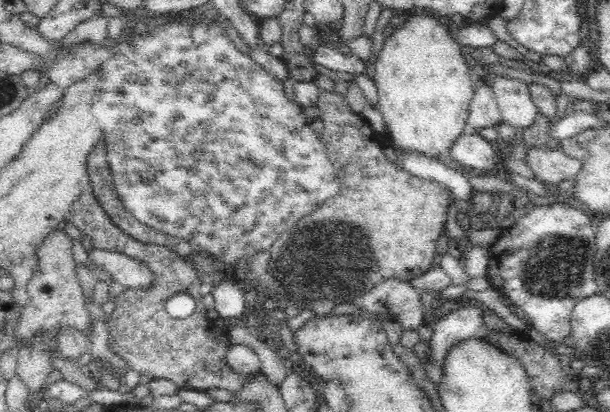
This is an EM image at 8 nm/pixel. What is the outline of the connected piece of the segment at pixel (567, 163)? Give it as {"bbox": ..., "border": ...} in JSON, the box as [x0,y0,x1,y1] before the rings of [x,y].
{"bbox":[524,145,581,184],"border":[[[554,145],[546,149],[529,148],[524,162],[533,170],[536,180],[554,184],[570,179],[581,169],[581,163],[577,159],[568,157]]]}

